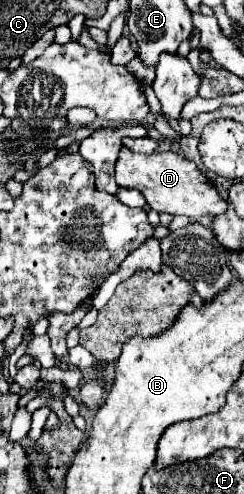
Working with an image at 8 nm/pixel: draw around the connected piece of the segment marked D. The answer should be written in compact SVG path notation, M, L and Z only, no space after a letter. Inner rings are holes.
M123 147L117 159L115 177L117 185L141 191L151 209L169 215L185 215L189 217L191 223L207 217L217 217L227 209L227 201L221 199L211 179L207 179L193 161L177 153L143 155L143 153L131 153L127 147Z

